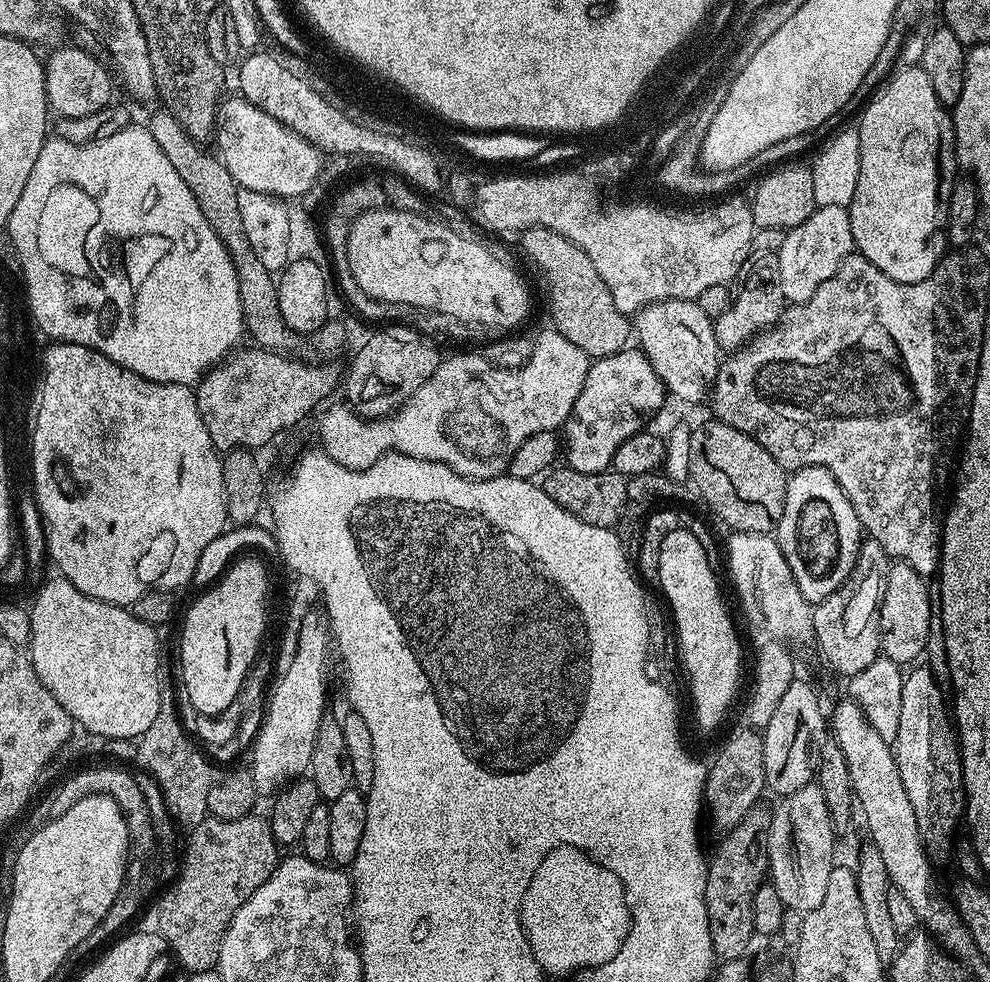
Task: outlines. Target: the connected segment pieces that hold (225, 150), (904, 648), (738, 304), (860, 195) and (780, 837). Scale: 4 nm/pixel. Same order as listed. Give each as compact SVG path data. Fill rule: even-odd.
M233 94L229 100L221 99L215 114L215 151L241 188L262 194L272 191L291 195L293 192L303 192L311 183L312 176L316 174L316 152L303 140L284 132L279 124L274 124L270 114L258 110L239 94Z
M899 562L889 563L884 578L884 592L880 595L880 651L883 656L890 658L901 666L911 665L919 661L924 655L926 633L929 631L931 606L934 596L928 593L929 581L906 564Z
M749 259L740 269L739 284L740 292L738 288L726 314L715 317L714 320L713 330L717 336L717 346L720 350L735 350L745 347L753 336L758 336L761 332L771 328L786 307L780 285L780 272L776 269L775 259Z
M919 66L897 67L870 99L858 121L858 182L847 207L852 243L855 251L878 266L886 278L903 284L922 282L940 265L940 257L946 252L946 205L958 176L952 113L934 94L930 77Z
M806 784L779 803L776 809L771 809L766 829L768 876L787 911L807 914L822 906L826 882L830 882L834 867L832 847L838 834L832 827L830 810L826 810L826 798L822 798L819 784Z

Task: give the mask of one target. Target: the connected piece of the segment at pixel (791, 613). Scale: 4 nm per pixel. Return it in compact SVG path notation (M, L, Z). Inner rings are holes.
M733 531L728 540L728 568L743 608L764 623L769 637L789 646L811 645L814 634L813 605L805 599L794 580L776 539L769 533Z

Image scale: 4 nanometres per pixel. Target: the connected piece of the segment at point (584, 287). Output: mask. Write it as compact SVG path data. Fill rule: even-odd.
M527 228L519 233L518 240L525 261L540 271L544 292L548 295L548 312L552 315L551 327L560 332L562 338L570 338L570 342L590 358L621 351L630 340L629 317L614 306L610 290L606 290L602 278L598 278L594 270L594 262L586 258L582 249L550 229Z

